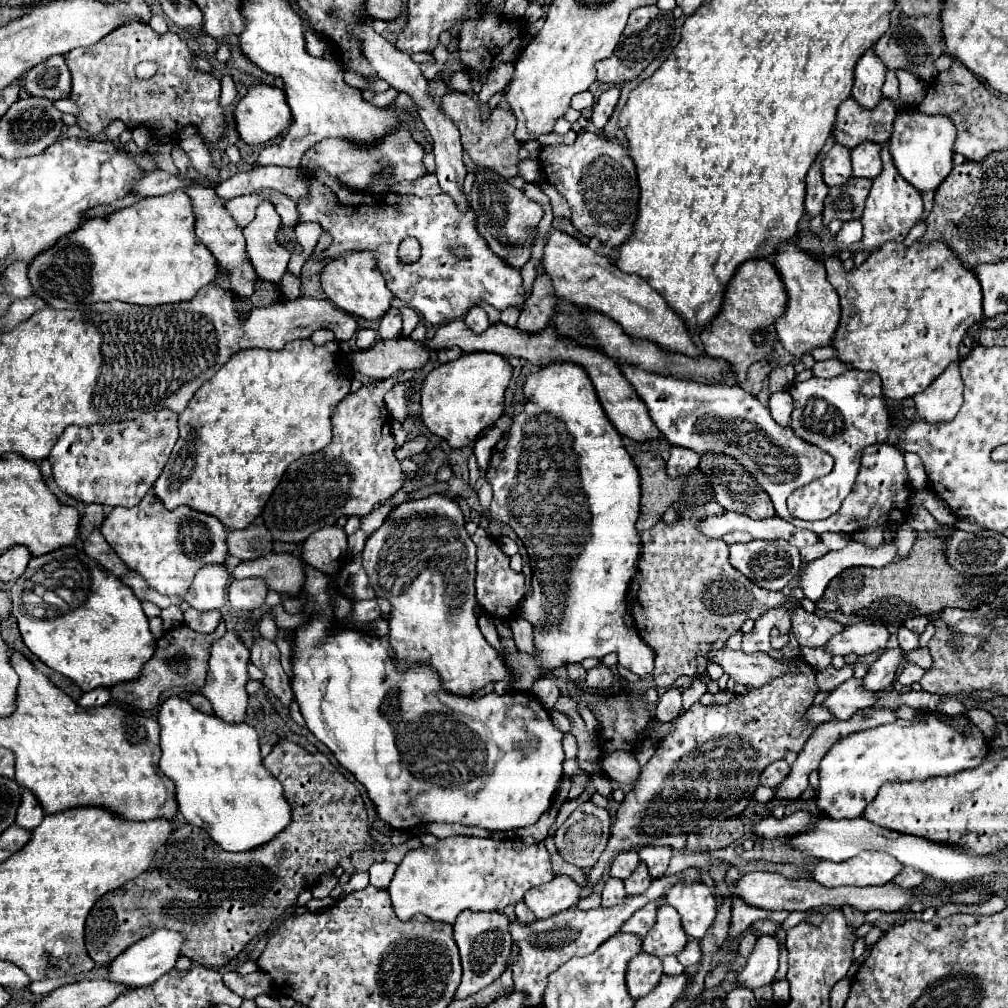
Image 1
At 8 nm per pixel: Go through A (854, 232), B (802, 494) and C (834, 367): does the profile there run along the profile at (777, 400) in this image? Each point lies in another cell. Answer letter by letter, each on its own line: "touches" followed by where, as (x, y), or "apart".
A: apart
B: touches (793, 406)
C: apart

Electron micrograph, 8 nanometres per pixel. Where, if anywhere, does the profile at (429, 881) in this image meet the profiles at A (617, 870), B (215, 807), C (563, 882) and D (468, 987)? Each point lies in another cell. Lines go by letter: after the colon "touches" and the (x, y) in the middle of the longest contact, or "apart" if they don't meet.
A: apart
B: apart
C: touches (538, 886)
D: touches (475, 912)

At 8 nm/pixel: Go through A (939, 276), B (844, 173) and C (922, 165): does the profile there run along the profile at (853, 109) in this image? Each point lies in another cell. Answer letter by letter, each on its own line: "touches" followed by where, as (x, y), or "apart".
A: apart
B: touches (843, 146)
C: touches (892, 127)

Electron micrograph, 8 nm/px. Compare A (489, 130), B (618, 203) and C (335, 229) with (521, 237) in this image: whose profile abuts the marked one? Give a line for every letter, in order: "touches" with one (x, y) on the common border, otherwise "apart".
A: touches (494, 171)
B: apart
C: touches (487, 243)

